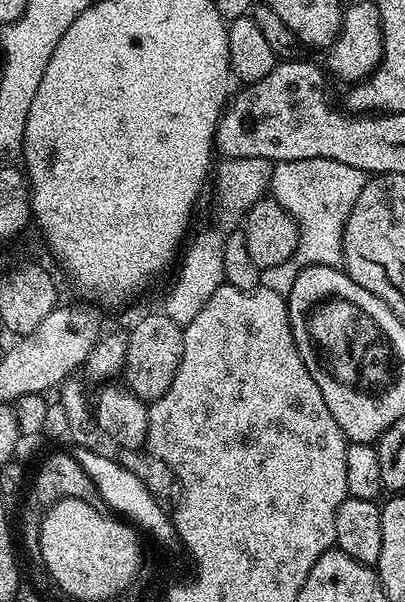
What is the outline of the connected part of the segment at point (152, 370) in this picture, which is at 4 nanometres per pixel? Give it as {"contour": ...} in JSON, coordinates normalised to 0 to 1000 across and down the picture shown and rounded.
{"contour":[[[388,518],[388,522],[358,523],[333,543],[314,548],[314,555],[316,578],[309,583],[301,633],[346,666],[360,671],[385,668],[398,658],[407,658],[407,651],[417,651],[417,638],[427,638],[427,625],[437,625],[452,583],[452,542],[432,537],[405,518]]]}

